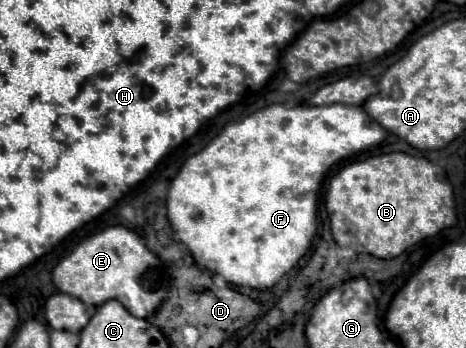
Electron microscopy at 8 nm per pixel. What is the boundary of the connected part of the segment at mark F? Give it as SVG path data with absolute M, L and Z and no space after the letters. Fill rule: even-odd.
M273 104L273 106L267 106L263 110L257 110L255 114L247 116L239 122L231 122L201 152L187 158L187 162L181 166L179 174L171 182L171 188L169 188L169 194L167 194L167 218L171 222L175 240L187 246L187 250L191 252L191 256L195 258L199 268L203 268L211 274L223 276L225 282L229 282L233 286L249 286L249 288L259 288L259 290L273 288L279 282L279 278L283 274L287 274L299 262L299 258L311 248L311 242L313 242L315 232L317 232L315 210L317 210L317 190L321 186L321 178L327 174L327 170L335 162L339 162L343 158L349 158L349 156L353 156L361 150L367 150L371 146L377 146L385 136L387 136L387 132L373 118L369 118L361 106L347 106L347 104L293 106L293 108L287 108L283 104Z

